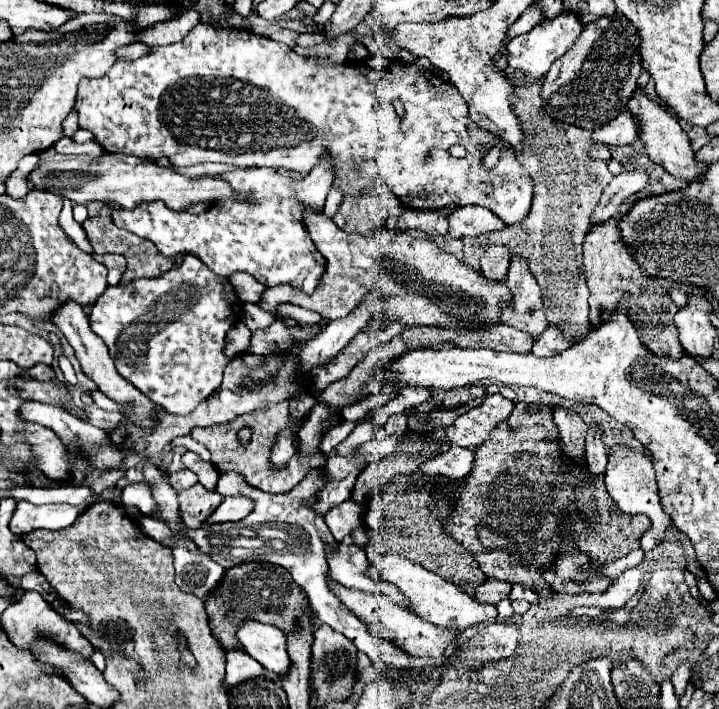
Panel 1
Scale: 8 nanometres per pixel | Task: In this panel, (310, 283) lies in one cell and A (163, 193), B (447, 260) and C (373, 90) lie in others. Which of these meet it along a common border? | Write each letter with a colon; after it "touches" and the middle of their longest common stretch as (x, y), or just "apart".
A: touches (151, 202)
B: touches (316, 248)
C: touches (263, 166)

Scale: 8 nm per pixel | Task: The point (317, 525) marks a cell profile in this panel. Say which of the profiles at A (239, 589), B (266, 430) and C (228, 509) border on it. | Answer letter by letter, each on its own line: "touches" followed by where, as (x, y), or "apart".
A: touches (280, 566)
B: touches (265, 490)
C: touches (241, 518)

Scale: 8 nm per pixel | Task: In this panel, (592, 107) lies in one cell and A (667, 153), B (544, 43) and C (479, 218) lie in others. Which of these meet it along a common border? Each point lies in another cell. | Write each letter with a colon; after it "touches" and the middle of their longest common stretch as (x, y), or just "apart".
A: touches (630, 96)
B: touches (564, 53)
C: apart

